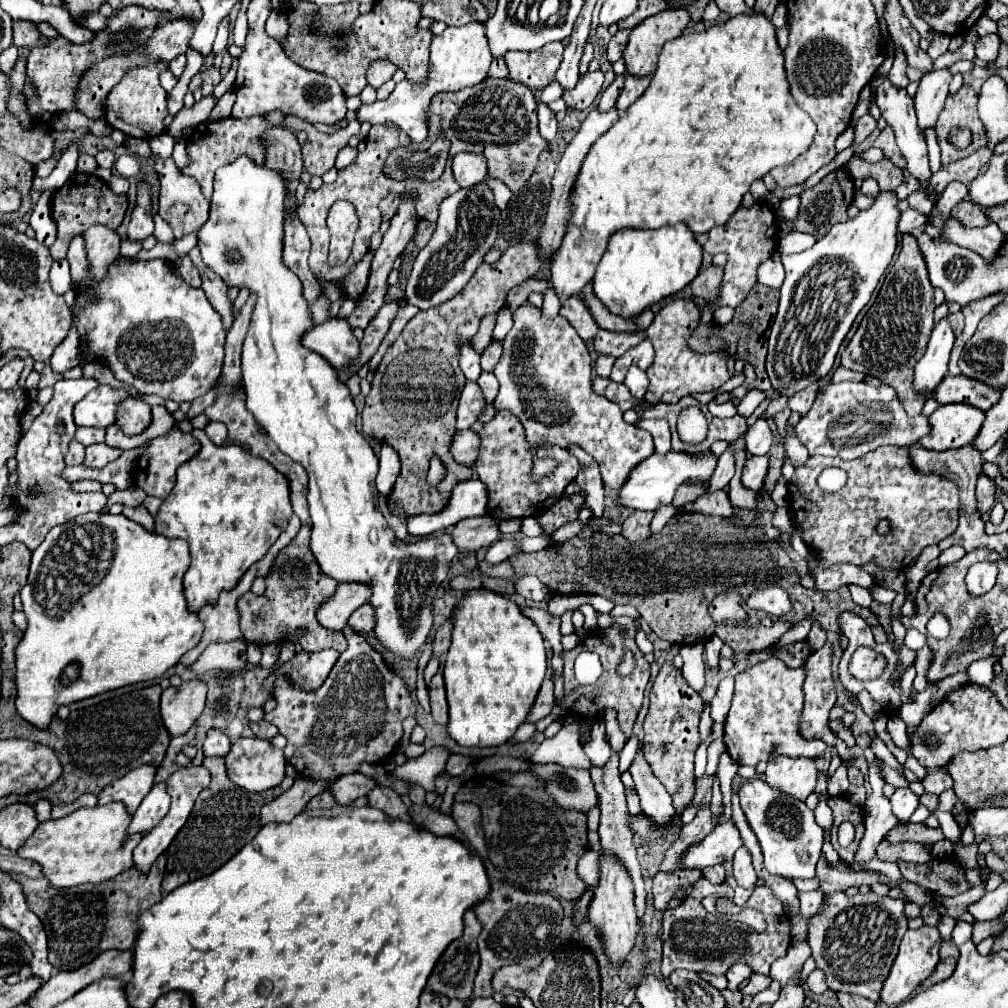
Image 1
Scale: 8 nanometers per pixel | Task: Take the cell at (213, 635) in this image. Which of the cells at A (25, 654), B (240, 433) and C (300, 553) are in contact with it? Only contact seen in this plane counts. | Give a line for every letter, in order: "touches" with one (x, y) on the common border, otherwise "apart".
A: touches (199, 638)
B: touches (297, 516)
C: touches (281, 550)

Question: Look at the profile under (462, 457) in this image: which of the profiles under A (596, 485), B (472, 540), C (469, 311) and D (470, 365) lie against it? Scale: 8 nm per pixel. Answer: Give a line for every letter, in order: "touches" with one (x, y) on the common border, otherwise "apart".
A: apart
B: apart
C: touches (452, 455)
D: apart

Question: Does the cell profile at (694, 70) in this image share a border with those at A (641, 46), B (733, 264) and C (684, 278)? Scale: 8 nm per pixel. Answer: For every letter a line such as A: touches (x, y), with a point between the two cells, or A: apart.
A: touches (662, 49)
B: touches (726, 221)
C: touches (655, 228)

